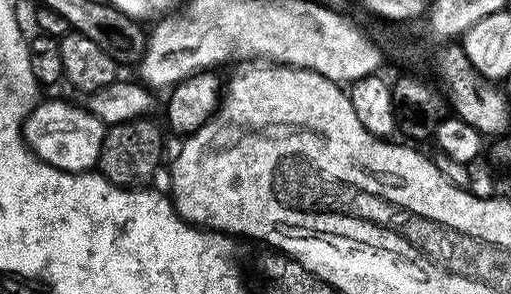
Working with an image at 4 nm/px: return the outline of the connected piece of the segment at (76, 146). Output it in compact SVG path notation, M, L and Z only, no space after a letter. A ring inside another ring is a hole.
M53 99L50 103L41 101L25 119L25 146L55 169L89 173L97 167L106 130L106 124L84 106L71 107L61 99Z

